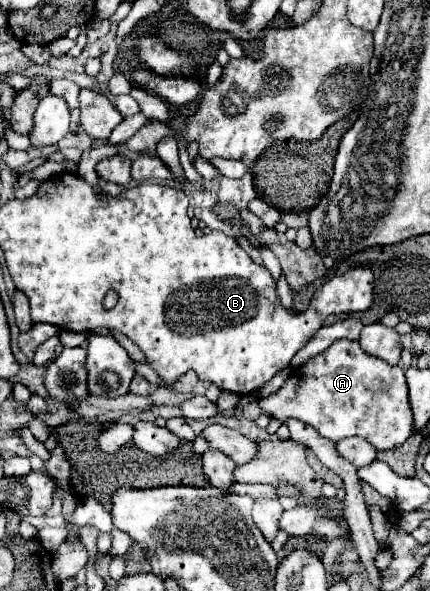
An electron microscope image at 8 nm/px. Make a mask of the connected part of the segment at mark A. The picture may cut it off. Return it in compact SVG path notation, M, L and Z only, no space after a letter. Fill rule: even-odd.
M350 340L334 342L328 350L296 368L278 392L258 400L258 406L282 424L290 418L302 420L332 442L358 434L378 452L402 446L414 432L404 370L366 354L358 342Z

